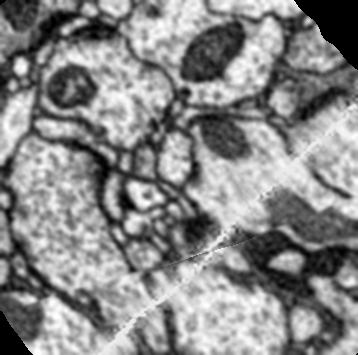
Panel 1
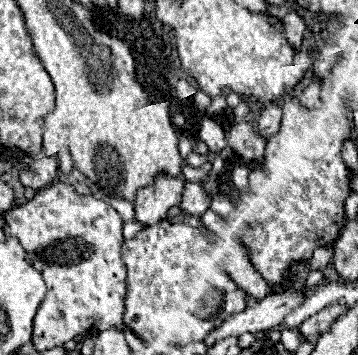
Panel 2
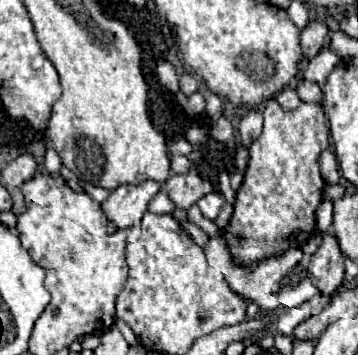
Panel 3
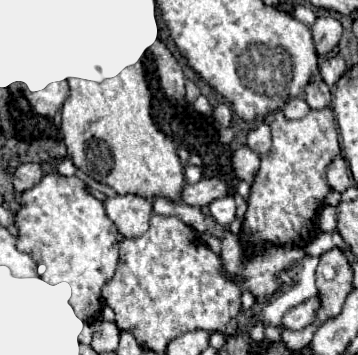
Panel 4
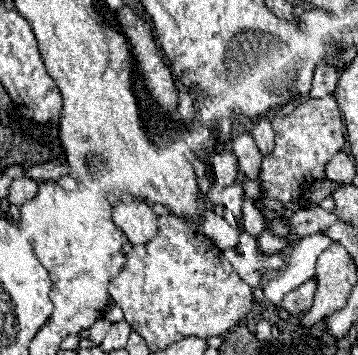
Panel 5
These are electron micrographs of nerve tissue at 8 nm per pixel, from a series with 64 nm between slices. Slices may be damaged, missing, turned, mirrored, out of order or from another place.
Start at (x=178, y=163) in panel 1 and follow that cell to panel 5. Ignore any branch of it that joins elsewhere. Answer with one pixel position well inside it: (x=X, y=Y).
(x=138, y=222)

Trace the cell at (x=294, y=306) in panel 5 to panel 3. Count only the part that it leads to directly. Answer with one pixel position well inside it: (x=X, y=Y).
(x=316, y=325)

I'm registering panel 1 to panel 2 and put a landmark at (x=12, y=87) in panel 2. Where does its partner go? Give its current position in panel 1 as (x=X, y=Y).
(x=357, y=157)

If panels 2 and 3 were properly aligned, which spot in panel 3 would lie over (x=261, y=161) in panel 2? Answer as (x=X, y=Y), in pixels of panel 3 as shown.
(x=243, y=158)

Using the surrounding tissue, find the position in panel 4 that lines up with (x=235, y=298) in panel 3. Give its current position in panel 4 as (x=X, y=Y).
(x=226, y=295)

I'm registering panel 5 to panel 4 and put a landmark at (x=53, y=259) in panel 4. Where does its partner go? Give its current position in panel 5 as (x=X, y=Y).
(x=62, y=263)

